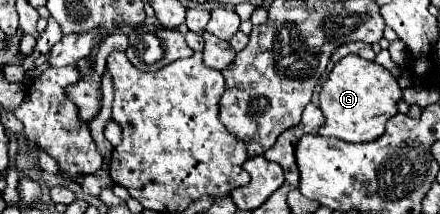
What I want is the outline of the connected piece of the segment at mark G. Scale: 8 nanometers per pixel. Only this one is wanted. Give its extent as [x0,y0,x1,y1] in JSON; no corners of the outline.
[319,55,401,143]

